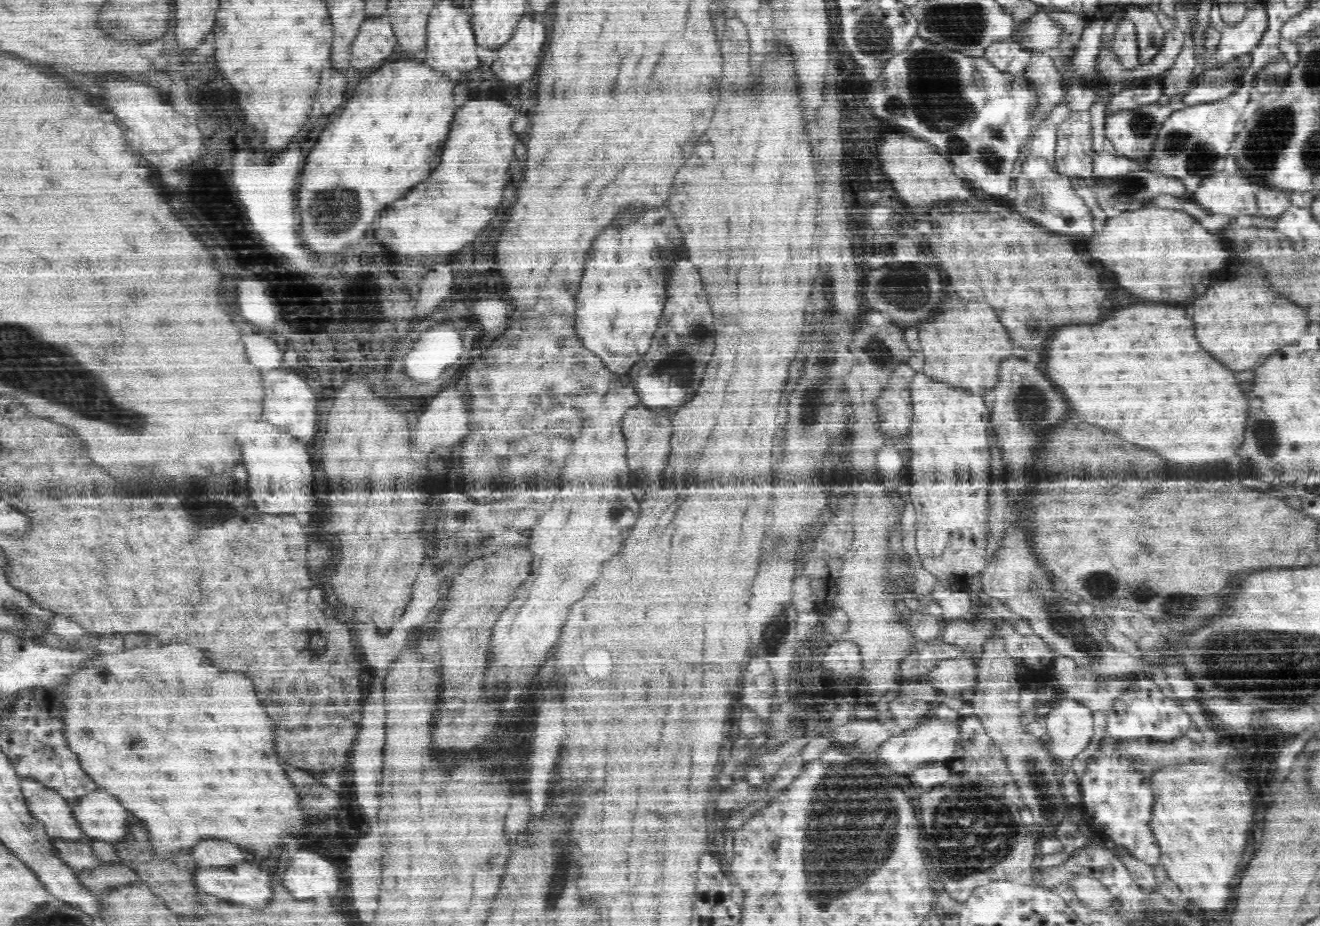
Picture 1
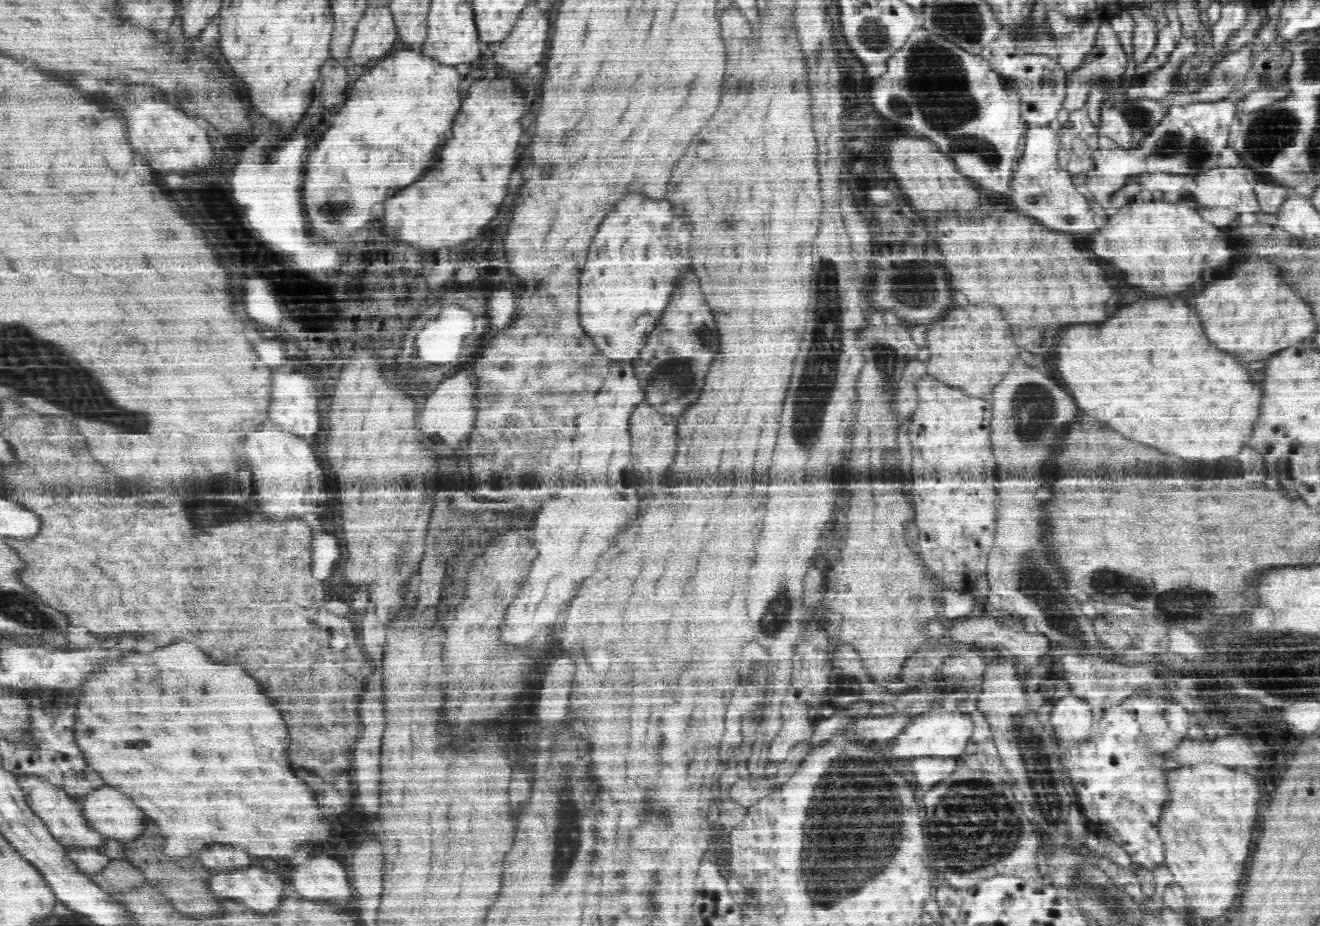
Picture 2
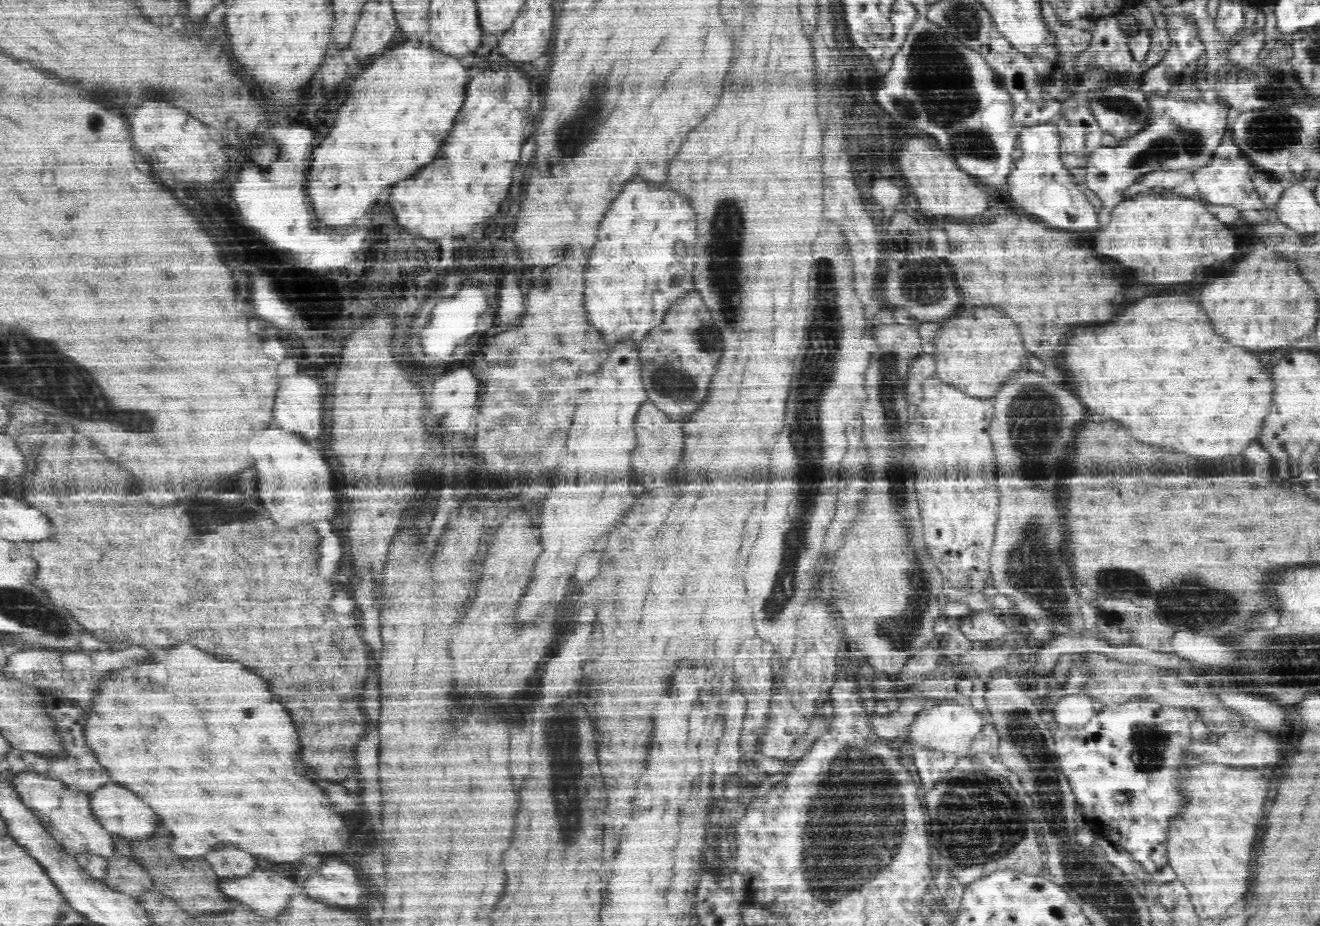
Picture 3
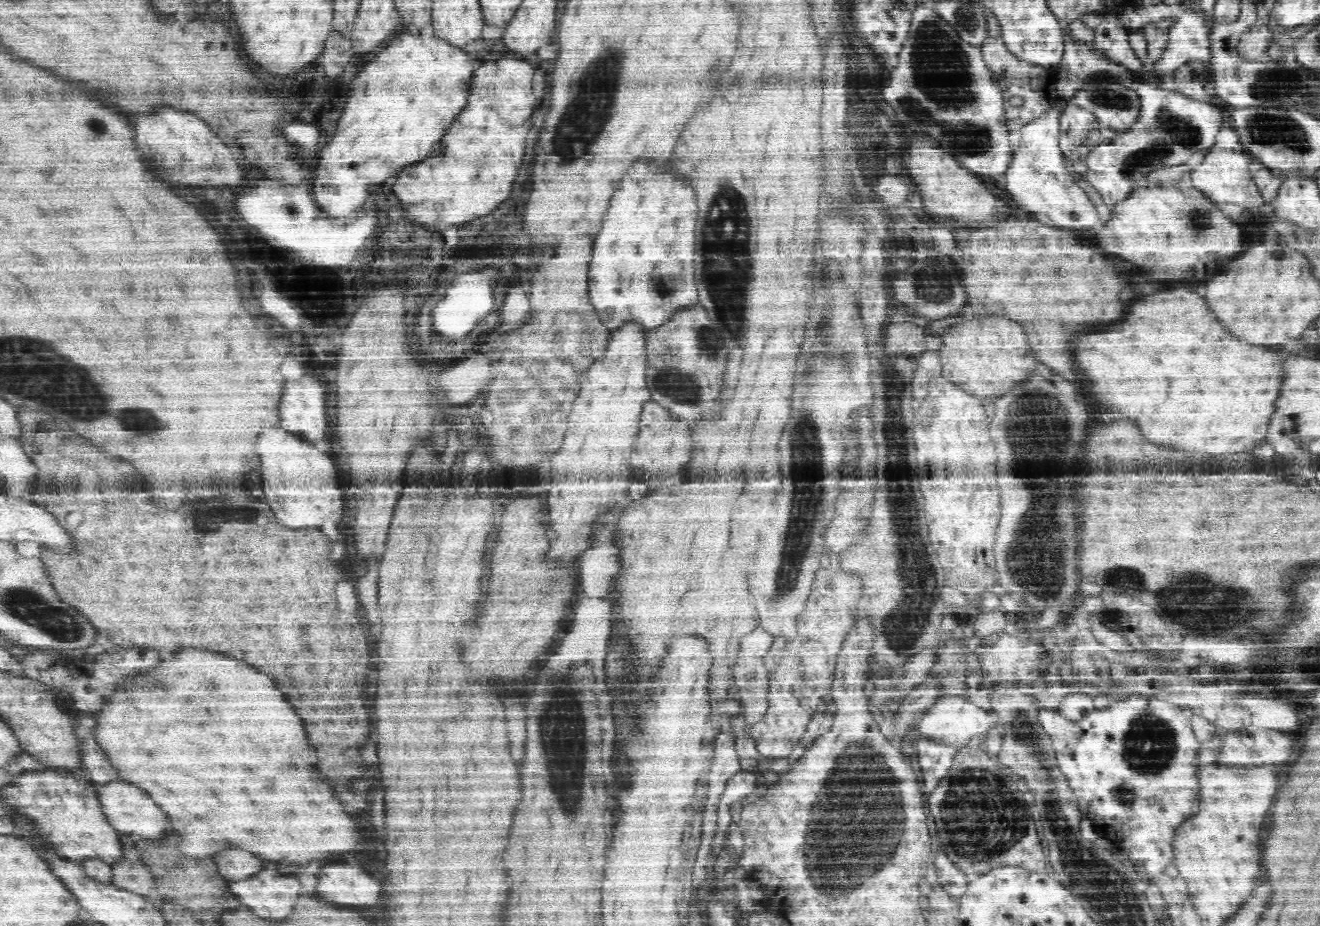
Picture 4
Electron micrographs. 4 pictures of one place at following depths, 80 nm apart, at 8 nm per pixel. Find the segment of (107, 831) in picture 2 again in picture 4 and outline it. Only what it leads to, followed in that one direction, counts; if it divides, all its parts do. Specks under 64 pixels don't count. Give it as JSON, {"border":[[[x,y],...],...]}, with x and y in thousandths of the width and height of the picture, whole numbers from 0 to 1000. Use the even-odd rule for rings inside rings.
{"border":[[[82,844],[75,851],[77,871],[79,873],[80,880],[83,882],[83,889],[92,900],[100,901],[102,905],[105,905],[103,901],[106,901],[105,908],[109,908],[109,905],[121,907],[127,901],[127,896],[130,896],[129,881],[106,849],[103,849],[100,844]]]}

